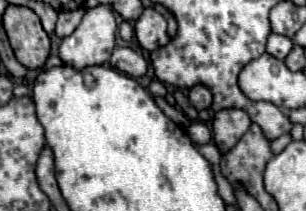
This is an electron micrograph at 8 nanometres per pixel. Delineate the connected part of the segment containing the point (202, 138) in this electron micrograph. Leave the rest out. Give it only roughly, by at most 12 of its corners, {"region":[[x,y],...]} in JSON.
{"region":[[192,122],[187,132],[196,145],[211,141],[203,122]]}

